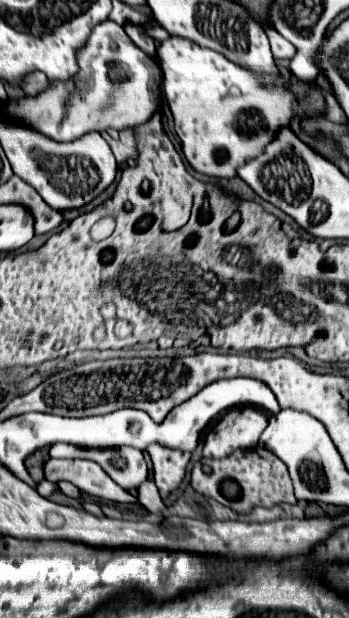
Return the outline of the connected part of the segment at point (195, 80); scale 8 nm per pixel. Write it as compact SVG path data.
M170 36L158 46L156 58L162 68L162 86L174 114L174 128L182 140L184 156L194 170L214 178L236 176L238 166L258 156L280 126L292 122L296 116L304 120L314 118L324 108L318 92L312 92L304 102L294 96L284 74L282 78L270 78L248 72L222 54L186 38Z

